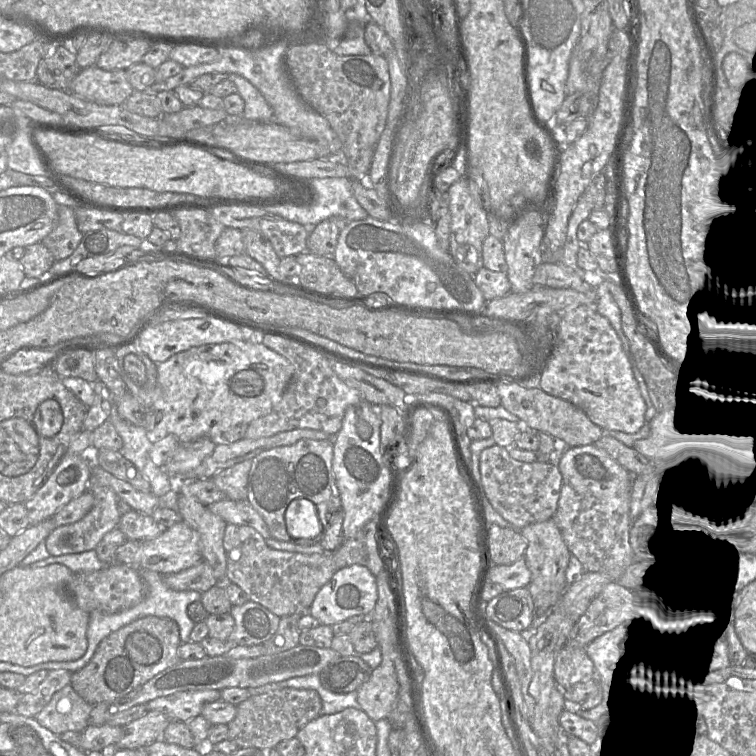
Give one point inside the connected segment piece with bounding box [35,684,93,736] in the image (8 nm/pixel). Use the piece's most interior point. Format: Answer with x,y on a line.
66,711

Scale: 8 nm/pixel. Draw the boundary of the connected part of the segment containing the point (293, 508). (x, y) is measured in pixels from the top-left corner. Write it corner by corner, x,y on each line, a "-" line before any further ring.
295,499
285,511
286,530
292,538
314,539
322,533
317,508
307,499

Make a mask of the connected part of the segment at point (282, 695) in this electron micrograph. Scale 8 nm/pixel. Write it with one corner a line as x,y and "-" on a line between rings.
282,688
265,694
250,696
237,705
235,718
227,724
228,740
239,748
258,748
269,751
280,742
297,736
310,721
321,716
322,700
315,690

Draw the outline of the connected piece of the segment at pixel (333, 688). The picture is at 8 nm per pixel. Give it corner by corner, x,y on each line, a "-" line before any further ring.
358,656
334,659
318,675
322,686
333,693
356,691
365,683
373,669

